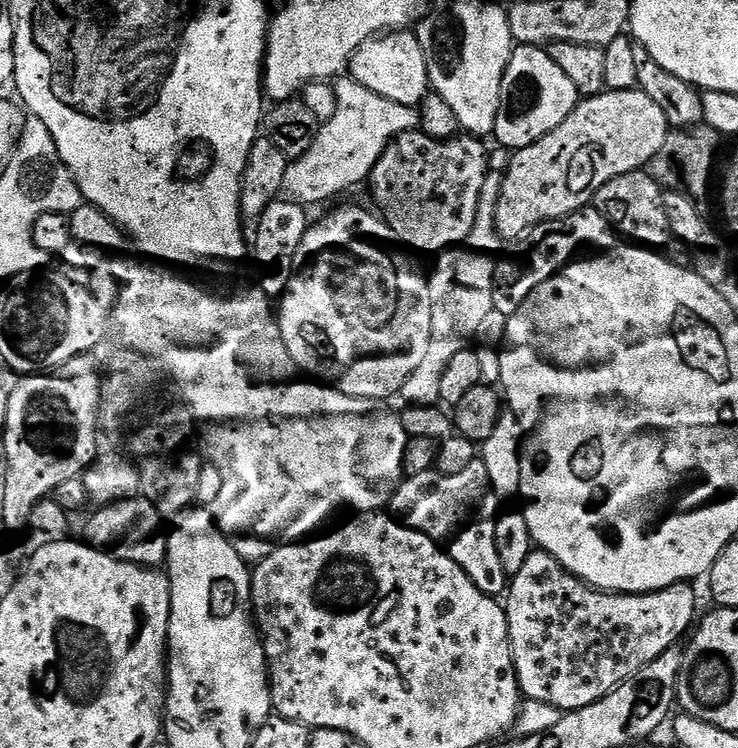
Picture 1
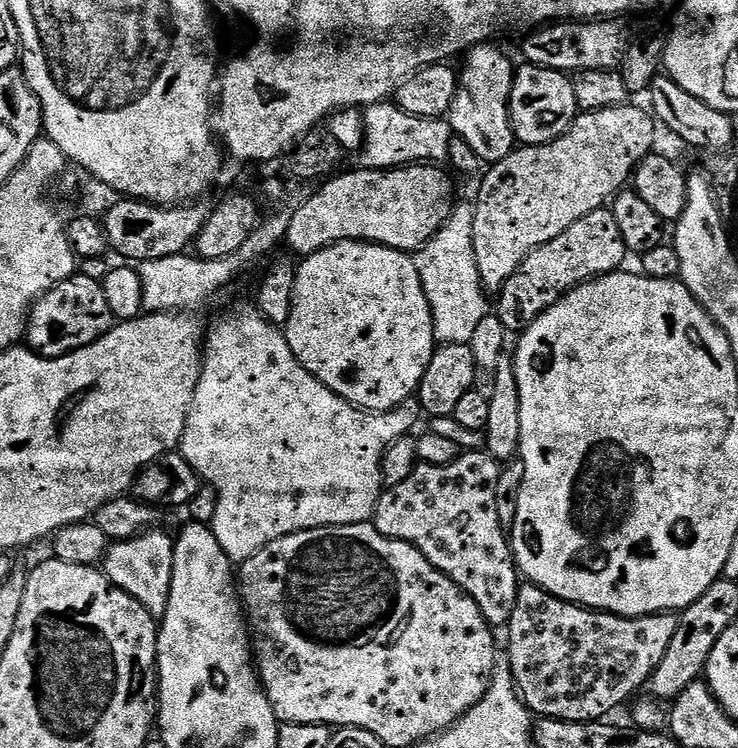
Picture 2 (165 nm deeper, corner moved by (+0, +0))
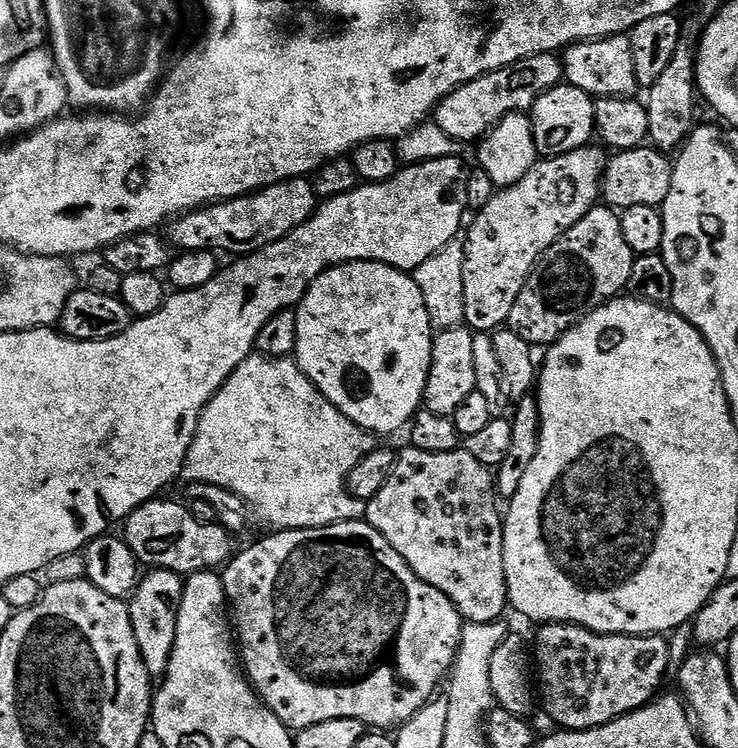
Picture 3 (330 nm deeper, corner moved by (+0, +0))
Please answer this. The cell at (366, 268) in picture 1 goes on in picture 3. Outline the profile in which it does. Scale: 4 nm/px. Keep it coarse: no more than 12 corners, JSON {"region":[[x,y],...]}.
{"region":[[415,275],[314,278],[294,359],[377,438],[424,403],[434,335]]}

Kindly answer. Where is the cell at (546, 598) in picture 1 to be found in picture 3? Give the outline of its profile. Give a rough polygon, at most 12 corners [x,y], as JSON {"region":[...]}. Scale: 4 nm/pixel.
{"region":[[546,624],[538,700],[585,732],[652,703],[663,635]]}

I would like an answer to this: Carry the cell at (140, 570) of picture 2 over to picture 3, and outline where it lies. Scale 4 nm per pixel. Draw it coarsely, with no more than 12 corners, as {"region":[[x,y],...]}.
{"region":[[157,568],[127,601],[142,662],[170,666],[185,577]]}

